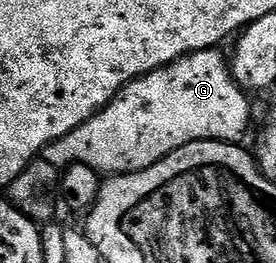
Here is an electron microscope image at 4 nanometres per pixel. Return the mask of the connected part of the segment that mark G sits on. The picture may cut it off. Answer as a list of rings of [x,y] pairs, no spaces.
[[[214,49],[211,51],[196,51],[190,55],[181,55],[174,63],[163,65],[159,69],[155,69],[151,73],[141,75],[135,81],[131,81],[126,85],[111,102],[106,105],[99,113],[94,115],[85,122],[79,129],[75,129],[71,133],[67,133],[67,137],[59,137],[59,141],[49,143],[43,148],[40,158],[46,159],[51,165],[55,165],[58,169],[64,169],[75,165],[91,165],[91,169],[101,172],[102,176],[112,177],[115,175],[127,175],[131,171],[145,171],[151,165],[155,165],[163,157],[167,157],[175,149],[179,149],[188,143],[237,143],[245,135],[245,130],[249,127],[249,99],[245,88],[240,87],[233,80],[233,72],[231,63],[228,58],[221,56],[220,50]]]

